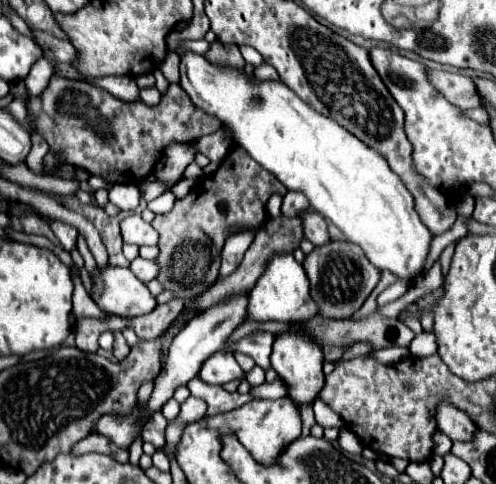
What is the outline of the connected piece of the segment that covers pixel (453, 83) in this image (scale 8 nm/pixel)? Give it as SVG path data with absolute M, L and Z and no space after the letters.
M428 68L428 78L430 84L454 106L460 110L466 108L478 108L478 92L474 90L474 84L468 76L458 74L458 72L446 72L446 70L430 70Z

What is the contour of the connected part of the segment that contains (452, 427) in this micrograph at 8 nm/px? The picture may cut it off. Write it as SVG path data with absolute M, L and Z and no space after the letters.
M438 402L436 422L438 422L438 428L452 440L470 440L476 430L470 416L450 402Z

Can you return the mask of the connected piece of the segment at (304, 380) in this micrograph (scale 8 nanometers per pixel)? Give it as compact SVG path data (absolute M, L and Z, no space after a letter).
M282 334L282 336L276 336L270 362L272 362L272 368L278 372L278 378L286 384L288 398L298 408L314 404L314 398L320 394L324 386L324 372L322 372L324 354L320 346L314 346L308 338L302 338L302 334Z

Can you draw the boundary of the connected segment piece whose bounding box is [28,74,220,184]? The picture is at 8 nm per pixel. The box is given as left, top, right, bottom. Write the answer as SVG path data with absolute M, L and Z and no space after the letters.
M54 74L40 96L28 98L28 112L34 116L36 132L44 136L52 154L58 154L60 160L80 166L88 174L96 174L114 184L138 184L146 180L162 158L162 148L166 150L174 142L196 142L200 136L220 130L218 118L206 114L204 110L198 110L198 106L190 102L190 96L182 90L180 84L170 84L168 90L162 94L160 104L148 106L142 100L124 102L112 96L108 90L98 88L86 80L70 80Z

